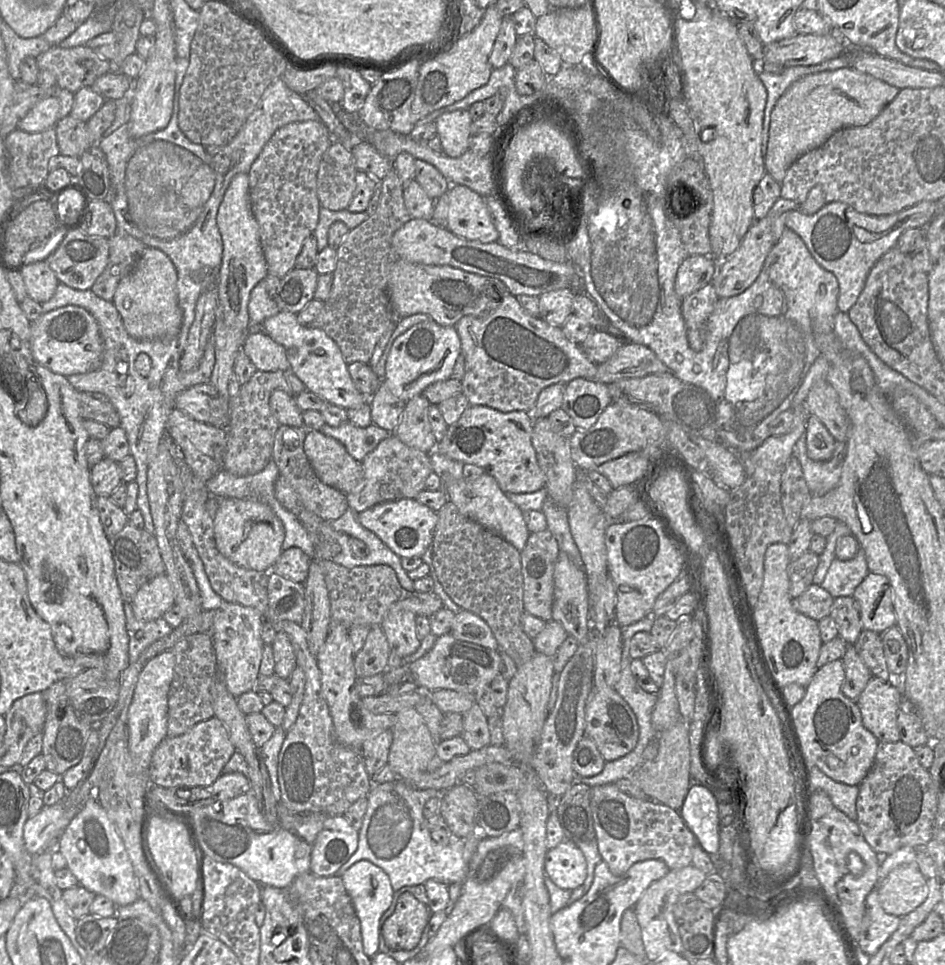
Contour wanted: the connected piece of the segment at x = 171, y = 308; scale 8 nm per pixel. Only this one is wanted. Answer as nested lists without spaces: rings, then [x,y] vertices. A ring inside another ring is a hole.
[[[146,248],[132,272],[120,281],[113,304],[132,338],[153,340],[179,334],[183,312],[178,302],[177,279],[177,271],[171,259],[163,251]]]

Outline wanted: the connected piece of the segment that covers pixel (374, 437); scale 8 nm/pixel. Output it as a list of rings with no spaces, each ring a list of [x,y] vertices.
[[[345,422],[338,427],[325,423],[319,431],[339,441],[347,452],[359,462],[362,462],[390,434],[375,424],[362,428],[351,422]]]

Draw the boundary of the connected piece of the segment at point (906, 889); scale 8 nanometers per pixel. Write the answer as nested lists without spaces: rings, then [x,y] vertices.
[[[916,862],[895,868],[878,884],[883,910],[900,918],[919,907],[927,893],[926,880]]]

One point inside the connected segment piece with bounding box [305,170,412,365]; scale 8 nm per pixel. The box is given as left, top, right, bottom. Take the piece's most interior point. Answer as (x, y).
(357, 312)

